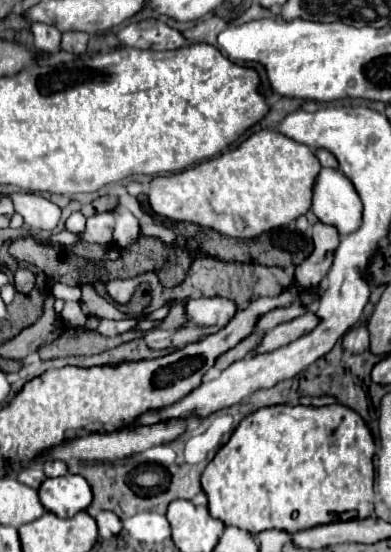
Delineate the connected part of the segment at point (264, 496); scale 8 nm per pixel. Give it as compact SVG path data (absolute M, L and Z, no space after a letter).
M277 404L277 406L267 406L267 408L259 408L257 412L245 416L239 426L235 428L235 432L231 434L229 442L223 444L219 448L219 452L215 454L215 458L207 464L207 468L201 474L201 486L209 498L209 514L213 518L219 518L223 524L227 526L237 526L241 530L247 532L261 532L261 530L285 530L289 534L299 532L299 530L307 530L319 524L329 524L335 522L335 516L339 518L341 514L349 514L355 518L367 518L373 512L373 456L375 456L375 442L373 436L365 424L365 420L351 408L343 406L343 404L331 404L331 406L287 406L287 404Z

